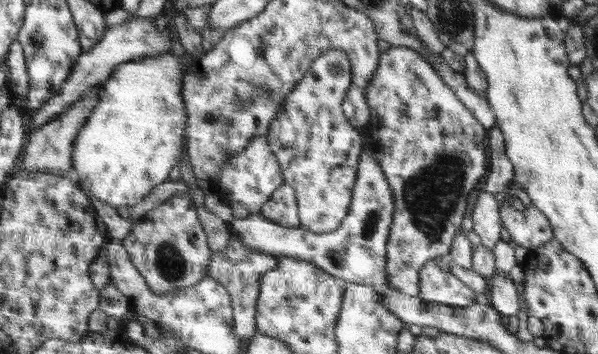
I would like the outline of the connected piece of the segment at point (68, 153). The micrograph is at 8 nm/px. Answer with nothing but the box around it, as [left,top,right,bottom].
[22,84,102,177]

